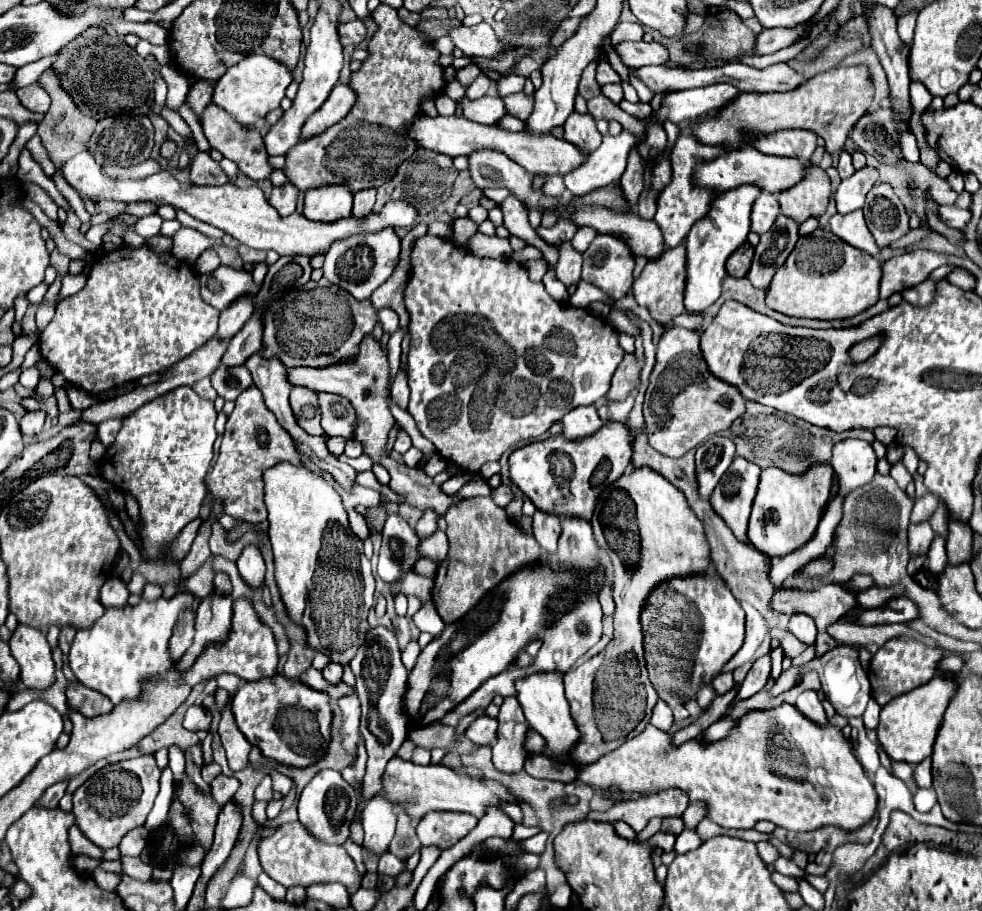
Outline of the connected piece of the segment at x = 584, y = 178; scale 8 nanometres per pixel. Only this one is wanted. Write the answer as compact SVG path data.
M620 133L618 137L602 137L602 145L590 153L580 167L564 175L566 189L574 197L582 197L618 181L626 169L628 153L634 145L638 145L638 139L628 133Z

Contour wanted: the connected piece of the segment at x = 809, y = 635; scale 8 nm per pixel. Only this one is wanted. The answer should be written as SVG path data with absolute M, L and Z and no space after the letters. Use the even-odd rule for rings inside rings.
M792 615L788 623L788 631L806 645L814 645L816 641L816 625L808 615Z

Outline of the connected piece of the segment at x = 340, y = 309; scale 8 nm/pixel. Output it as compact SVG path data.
M326 279L310 281L290 295L270 299L262 315L262 349L264 359L278 359L286 367L330 367L336 363L350 363L356 357L358 345L372 333L378 323L370 299L356 303L348 291L328 283Z

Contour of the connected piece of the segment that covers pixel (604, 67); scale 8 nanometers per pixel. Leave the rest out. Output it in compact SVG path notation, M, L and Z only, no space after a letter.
M600 51L600 63L598 63L598 75L596 75L598 85L606 85L606 83L620 83L620 75L610 67L608 57L604 55L604 51Z

